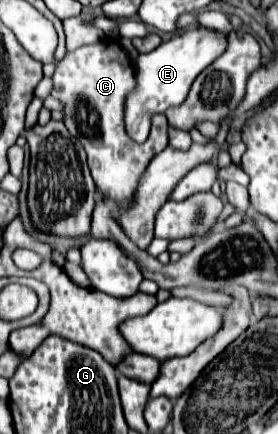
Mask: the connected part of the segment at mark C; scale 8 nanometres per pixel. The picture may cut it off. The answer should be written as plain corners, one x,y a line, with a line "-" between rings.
105,39
95,45
83,45
75,49
73,53
65,55
57,63
57,71
53,75
53,91
51,95
59,101
65,103
65,125
71,135
77,135
77,139
83,143
87,157
89,157
89,169
91,177
97,185
97,189
103,193
105,199
113,201
119,209
127,207
131,199
135,199
135,187
139,185
139,179
143,177
143,171
147,169
147,163
161,153
167,147
167,119
161,113
155,113
151,117
151,133
145,143
135,143
127,133
125,133
125,101
129,91
135,89
135,67
131,65
131,59
127,53
121,49
117,41

